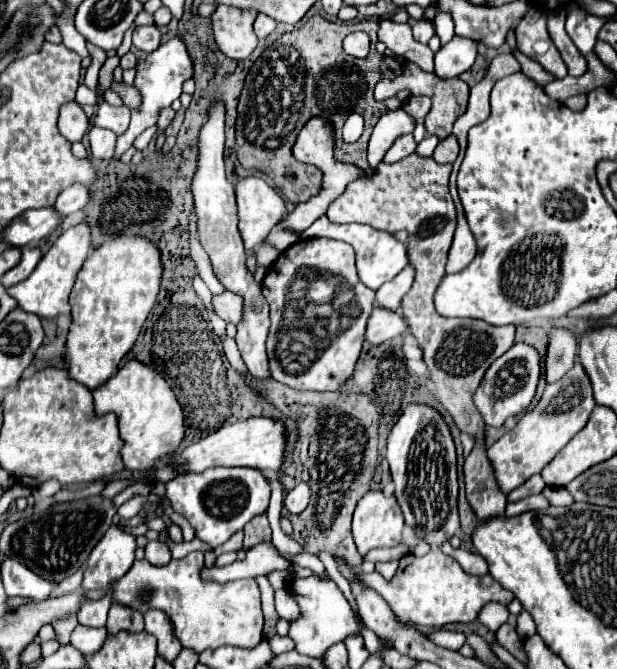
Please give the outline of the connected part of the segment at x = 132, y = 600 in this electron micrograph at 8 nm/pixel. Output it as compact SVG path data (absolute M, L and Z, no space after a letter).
M195 551L183 559L171 559L169 565L151 565L147 559L135 559L133 567L115 583L113 601L133 607L141 613L147 609L163 609L183 647L201 653L223 645L257 647L263 637L263 611L259 585L255 579L239 579L231 583L207 581L201 577L205 569L203 553Z

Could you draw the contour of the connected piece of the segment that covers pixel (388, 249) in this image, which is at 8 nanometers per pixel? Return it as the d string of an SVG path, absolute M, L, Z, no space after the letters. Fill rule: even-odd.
M325 215L321 219L317 219L307 231L303 231L303 237L331 237L331 239L339 239L345 241L349 245L353 245L355 253L357 253L357 271L359 271L359 279L371 287L371 289L379 289L383 283L387 283L389 279L393 279L407 263L407 247L405 243L397 241L393 233L387 231L377 231L369 225L359 225L359 223L349 223L349 225L335 225L331 223Z

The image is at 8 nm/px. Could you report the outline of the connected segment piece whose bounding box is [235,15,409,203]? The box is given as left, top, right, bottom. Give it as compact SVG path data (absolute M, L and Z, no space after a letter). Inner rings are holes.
M313 15L301 29L295 29L293 33L285 33L269 49L265 49L259 61L251 67L239 97L237 145L235 145L239 163L245 169L255 169L263 175L269 173L267 177L281 189L281 193L291 203L307 201L317 193L317 167L293 159L291 147L301 127L311 117L321 117L333 125L335 159L365 167L367 141L377 119L381 119L381 115L393 109L403 107L403 103L409 99L409 91L401 91L387 101L375 101L373 87L377 85L377 81L385 77L393 79L403 71L403 65L397 59L379 55L375 51L375 41L377 41L375 21L331 23L321 15ZM351 31L367 31L371 35L371 51L367 59L355 59L343 51L341 41ZM271 57L289 57L289 63L293 63L287 67L287 75L291 75L291 79L285 81L285 77L281 77L283 73L277 75L281 81L277 89L271 87ZM305 83L307 83L307 91L305 91ZM353 111L365 117L365 131L357 143L345 143L341 139L341 127ZM285 175L293 175L295 179L289 181Z

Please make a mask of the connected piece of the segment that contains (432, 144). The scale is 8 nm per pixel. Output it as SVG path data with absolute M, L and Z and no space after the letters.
M427 135L427 137L417 145L417 153L423 155L423 157L431 157L431 153L433 153L435 147L437 147L437 143L439 143L439 139L437 139L435 135Z

